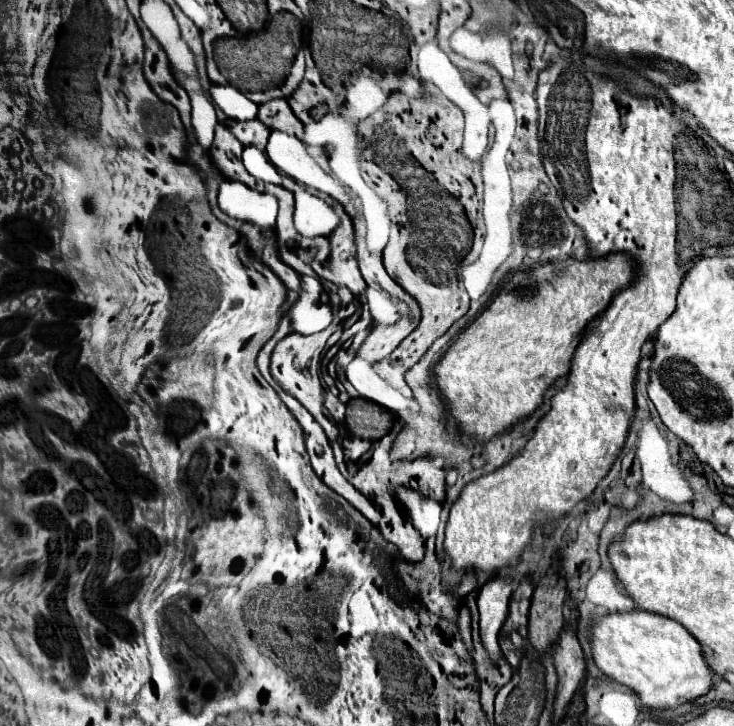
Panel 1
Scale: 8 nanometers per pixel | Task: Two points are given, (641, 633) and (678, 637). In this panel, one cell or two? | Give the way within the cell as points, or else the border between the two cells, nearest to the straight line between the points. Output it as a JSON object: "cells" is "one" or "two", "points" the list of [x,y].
{"cells":"one","points":[[684,646],[679,637]]}

